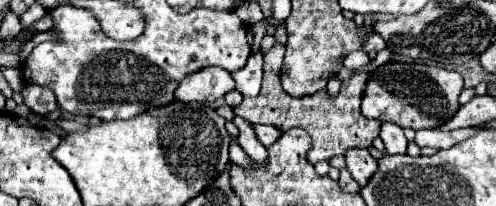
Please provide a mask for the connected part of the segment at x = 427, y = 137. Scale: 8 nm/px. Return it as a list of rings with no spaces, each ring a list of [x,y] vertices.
[[[463,128],[463,130],[455,130],[455,132],[443,132],[443,130],[417,130],[415,134],[415,144],[417,146],[431,146],[431,148],[447,148],[453,146],[457,142],[463,142],[465,138],[473,136],[477,130],[475,128]]]

